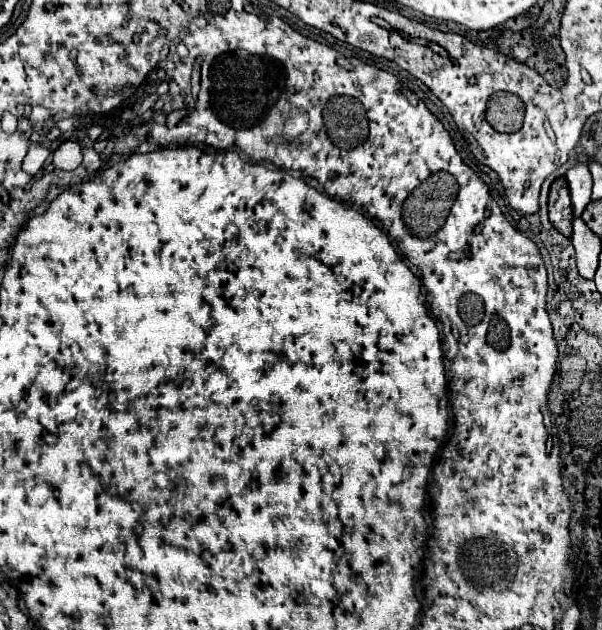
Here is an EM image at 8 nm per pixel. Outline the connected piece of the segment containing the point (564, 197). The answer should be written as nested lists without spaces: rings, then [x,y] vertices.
[[[564,177],[556,179],[550,189],[550,199],[548,199],[548,209],[550,209],[550,221],[552,225],[566,237],[572,235],[572,201],[570,201],[570,191],[568,183]]]

